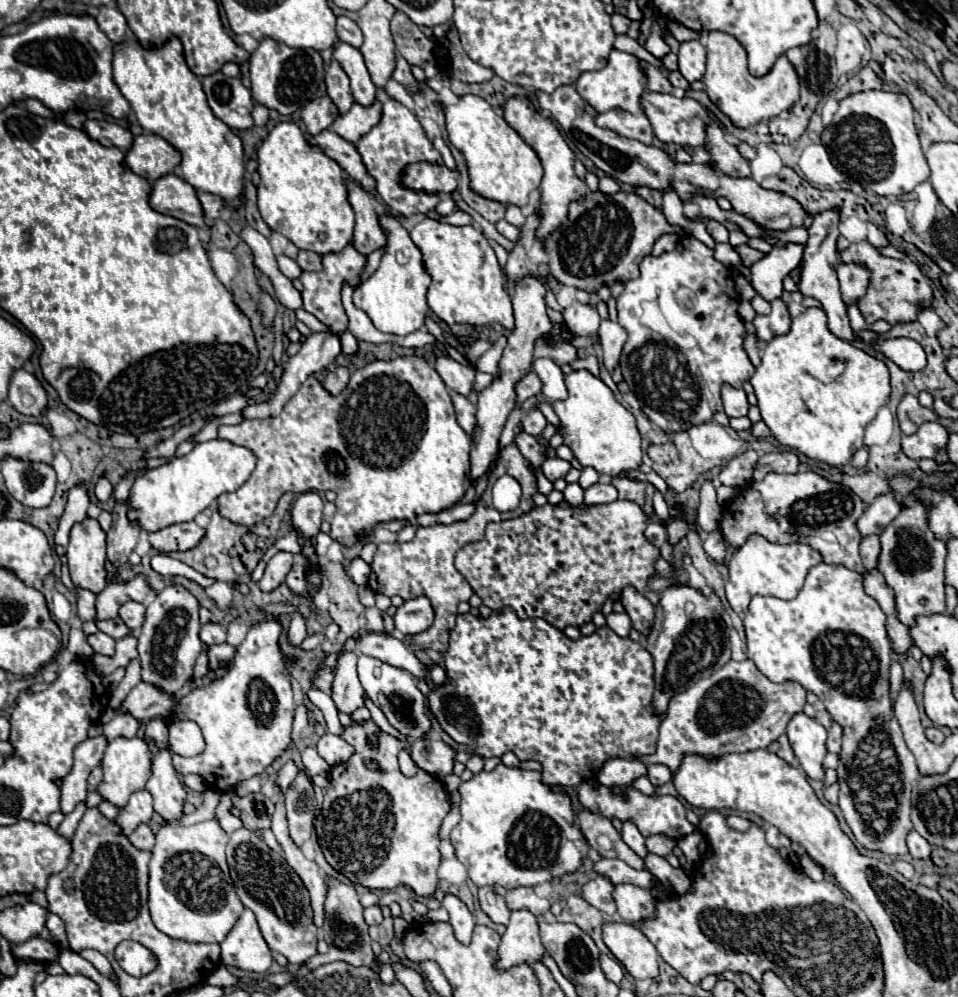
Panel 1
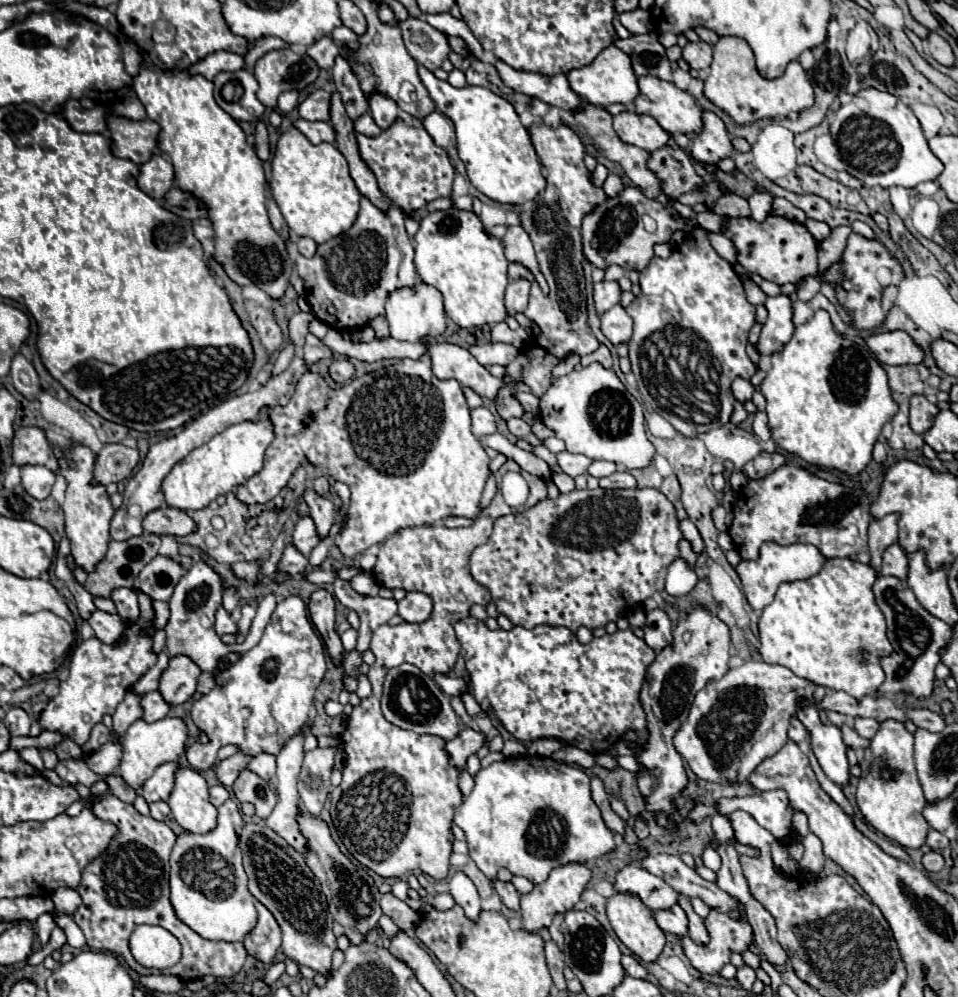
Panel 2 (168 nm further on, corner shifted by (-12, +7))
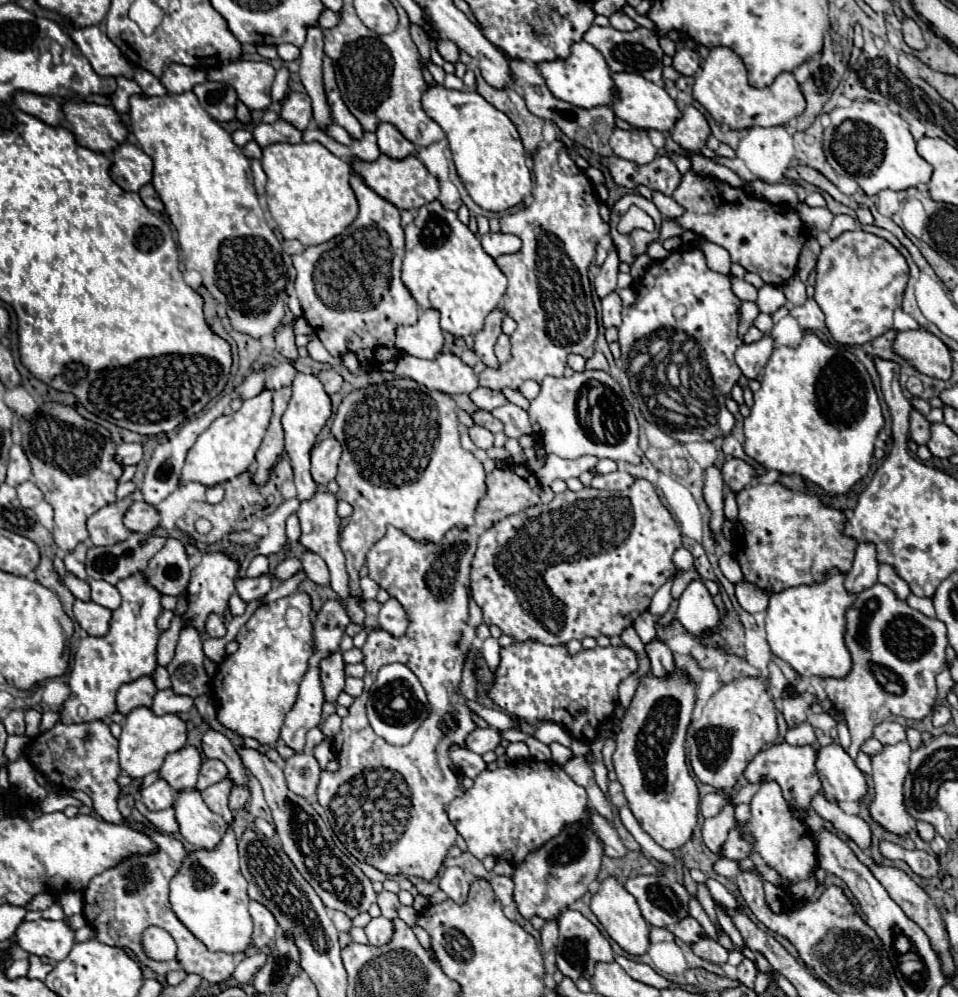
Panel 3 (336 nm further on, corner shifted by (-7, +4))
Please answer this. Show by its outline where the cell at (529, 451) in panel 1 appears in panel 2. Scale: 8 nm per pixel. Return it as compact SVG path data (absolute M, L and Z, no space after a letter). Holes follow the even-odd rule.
M510 418L508 422L508 430L516 436L516 438L524 438L530 434L530 424L526 424L522 418Z

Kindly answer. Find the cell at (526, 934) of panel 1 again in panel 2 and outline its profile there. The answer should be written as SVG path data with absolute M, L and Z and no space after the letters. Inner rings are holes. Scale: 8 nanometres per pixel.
M566 864L562 868L554 868L554 872L550 872L546 882L536 884L530 894L520 898L520 906L522 906L520 914L522 914L524 930L536 932L540 928L548 928L556 912L572 910L572 906L580 900L580 894L584 892L588 880L590 880L590 870L584 864Z

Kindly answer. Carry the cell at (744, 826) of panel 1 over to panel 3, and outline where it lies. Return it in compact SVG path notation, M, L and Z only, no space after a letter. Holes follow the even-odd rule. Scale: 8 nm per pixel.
M767 781L751 799L751 819L744 826L735 824L722 847L721 857L725 859L745 859L751 853L759 853L761 859L779 873L781 879L787 879L791 885L805 881L813 875L817 867L817 847L811 831L805 823L793 817L789 803L781 795L781 787L775 781ZM742 834L752 834L755 843L749 843Z

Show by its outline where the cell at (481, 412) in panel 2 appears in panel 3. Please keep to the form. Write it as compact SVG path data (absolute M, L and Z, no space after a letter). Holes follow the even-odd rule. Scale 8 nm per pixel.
M473 425L473 427L469 429L469 437L471 437L471 441L473 441L479 449L483 449L483 451L487 451L487 449L493 447L493 433L491 433L491 431L485 431L483 427Z

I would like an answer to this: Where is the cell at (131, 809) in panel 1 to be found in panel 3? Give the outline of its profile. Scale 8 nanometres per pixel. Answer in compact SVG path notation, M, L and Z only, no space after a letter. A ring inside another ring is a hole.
M187 745L173 755L167 755L159 769L159 777L165 779L175 791L193 789L201 769L201 753L197 747Z

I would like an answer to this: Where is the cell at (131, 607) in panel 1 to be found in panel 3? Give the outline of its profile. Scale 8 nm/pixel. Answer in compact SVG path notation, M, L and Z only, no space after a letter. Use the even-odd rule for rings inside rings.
M91 577L87 579L87 583L91 587L91 601L95 601L111 611L121 605L121 595L111 583L107 583L103 579L91 579Z

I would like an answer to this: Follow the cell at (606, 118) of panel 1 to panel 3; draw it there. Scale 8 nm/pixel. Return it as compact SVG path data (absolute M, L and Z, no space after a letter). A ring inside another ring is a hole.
M615 129L609 139L609 145L617 157L633 161L633 163L651 163L659 153L653 147L653 143L645 131Z

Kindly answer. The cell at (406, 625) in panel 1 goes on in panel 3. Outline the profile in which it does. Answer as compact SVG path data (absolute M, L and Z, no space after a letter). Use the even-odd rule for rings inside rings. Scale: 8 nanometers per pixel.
M389 599L385 605L381 605L381 611L377 615L377 627L391 633L393 637L401 637L407 631L407 619L405 609L397 599Z

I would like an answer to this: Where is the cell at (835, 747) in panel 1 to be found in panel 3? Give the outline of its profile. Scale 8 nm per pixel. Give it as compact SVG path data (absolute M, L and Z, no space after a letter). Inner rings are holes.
M883 721L881 725L875 727L875 737L883 743L883 745L893 745L897 741L905 741L905 725L899 721Z

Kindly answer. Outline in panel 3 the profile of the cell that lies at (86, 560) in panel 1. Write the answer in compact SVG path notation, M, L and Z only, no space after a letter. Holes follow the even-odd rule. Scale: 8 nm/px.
M43 403L33 417L19 417L19 431L21 431L21 447L33 467L33 483L41 489L43 499L53 507L53 537L61 551L73 551L73 547L81 541L89 539L85 521L89 515L97 513L101 507L107 507L117 501L115 489L119 485L119 477L123 473L123 465L115 461L115 443L111 433L77 413L73 405L65 403Z

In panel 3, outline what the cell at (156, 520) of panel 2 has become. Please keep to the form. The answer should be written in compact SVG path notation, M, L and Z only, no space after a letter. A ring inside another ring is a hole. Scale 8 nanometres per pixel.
M137 499L127 509L123 523L129 531L137 533L153 533L153 529L159 525L159 513L155 507L149 507L149 503Z

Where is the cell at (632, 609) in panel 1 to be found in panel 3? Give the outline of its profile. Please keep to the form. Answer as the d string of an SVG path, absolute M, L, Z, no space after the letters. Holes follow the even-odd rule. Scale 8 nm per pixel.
M655 639L649 645L645 645L645 649L647 649L647 655L651 659L651 673L655 677L665 677L665 675L675 673L673 653L669 651L669 647L665 643Z

